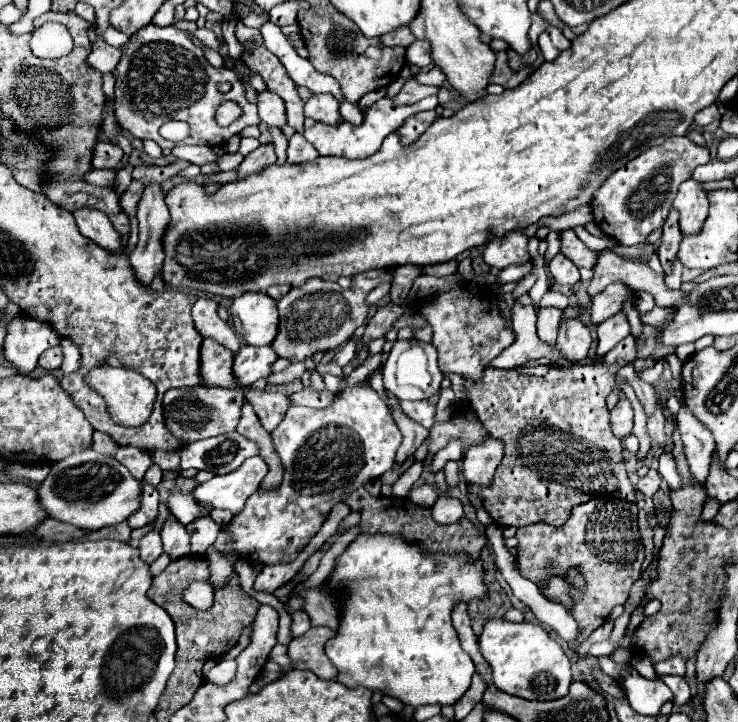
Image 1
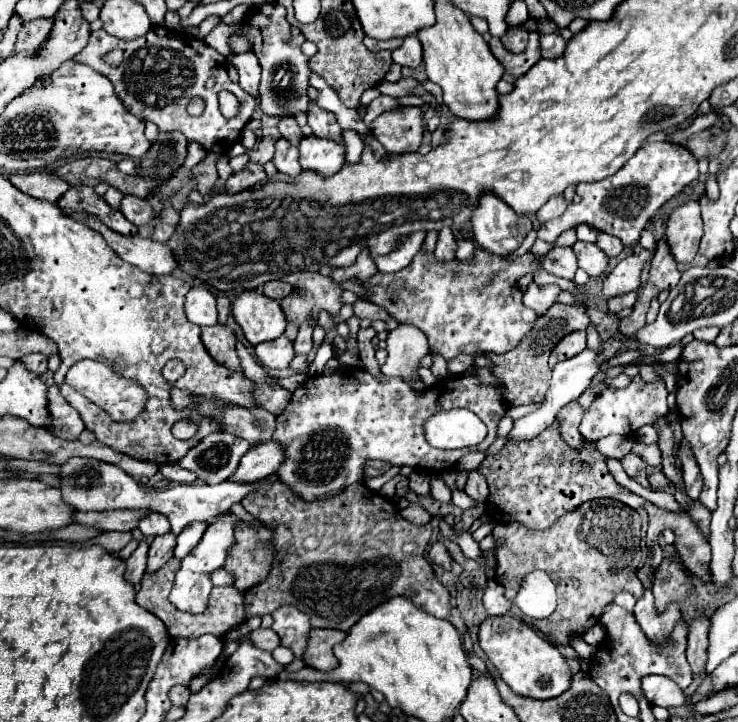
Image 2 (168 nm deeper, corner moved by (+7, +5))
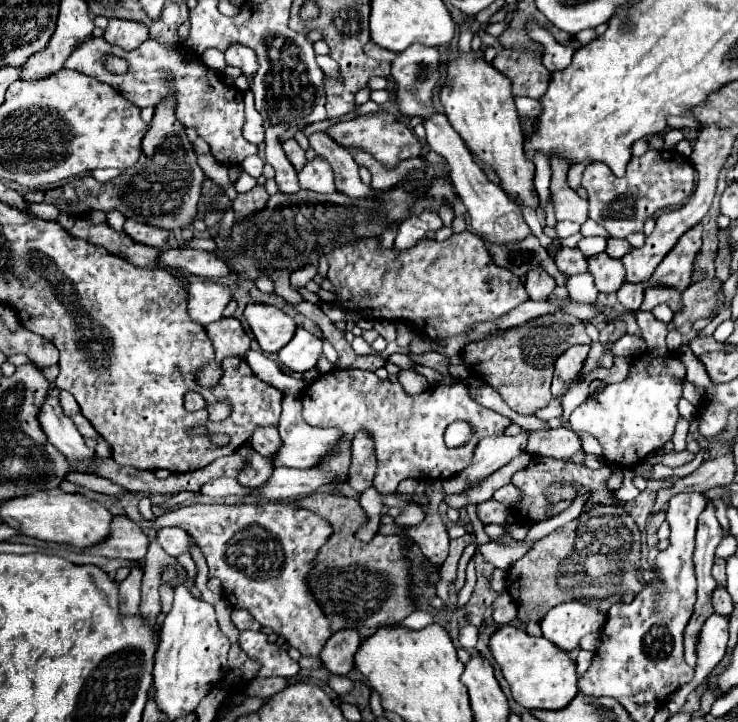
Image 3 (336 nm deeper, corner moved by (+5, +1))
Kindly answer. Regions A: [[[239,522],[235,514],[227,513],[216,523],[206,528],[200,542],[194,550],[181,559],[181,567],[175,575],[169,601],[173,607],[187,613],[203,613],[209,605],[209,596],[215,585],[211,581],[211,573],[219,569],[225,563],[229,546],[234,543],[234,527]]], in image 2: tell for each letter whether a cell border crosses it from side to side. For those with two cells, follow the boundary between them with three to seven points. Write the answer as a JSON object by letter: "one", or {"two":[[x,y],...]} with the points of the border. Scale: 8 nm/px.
{"A":"one"}

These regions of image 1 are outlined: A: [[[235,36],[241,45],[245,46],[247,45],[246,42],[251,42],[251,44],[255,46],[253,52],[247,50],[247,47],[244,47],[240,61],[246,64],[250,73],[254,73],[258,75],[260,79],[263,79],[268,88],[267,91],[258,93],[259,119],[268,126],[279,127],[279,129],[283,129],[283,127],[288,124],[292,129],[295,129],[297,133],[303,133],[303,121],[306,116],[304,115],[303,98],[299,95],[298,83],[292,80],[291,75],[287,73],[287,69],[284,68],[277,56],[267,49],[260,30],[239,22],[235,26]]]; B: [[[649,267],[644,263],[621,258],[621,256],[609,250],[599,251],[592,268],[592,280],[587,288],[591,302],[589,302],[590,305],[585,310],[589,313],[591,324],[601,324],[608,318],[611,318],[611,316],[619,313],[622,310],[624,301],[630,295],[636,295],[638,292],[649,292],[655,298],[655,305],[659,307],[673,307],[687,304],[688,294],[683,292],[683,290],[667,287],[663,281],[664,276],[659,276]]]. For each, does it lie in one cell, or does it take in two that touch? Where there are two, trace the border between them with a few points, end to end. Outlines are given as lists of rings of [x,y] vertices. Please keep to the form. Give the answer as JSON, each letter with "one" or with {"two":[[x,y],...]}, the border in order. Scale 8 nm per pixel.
{"A":{"two":[[267,89],[273,91],[283,101],[287,123]]},"B":{"two":[[633,293],[624,284],[614,281],[590,296]]}}

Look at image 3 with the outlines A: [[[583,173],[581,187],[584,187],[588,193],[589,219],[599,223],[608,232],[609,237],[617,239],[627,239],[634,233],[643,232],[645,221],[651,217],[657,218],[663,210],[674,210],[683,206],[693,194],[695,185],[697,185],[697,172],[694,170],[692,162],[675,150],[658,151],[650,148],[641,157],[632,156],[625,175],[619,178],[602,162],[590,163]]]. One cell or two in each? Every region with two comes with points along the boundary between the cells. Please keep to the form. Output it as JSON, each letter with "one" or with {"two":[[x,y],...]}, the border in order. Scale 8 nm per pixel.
{"A":"one"}

